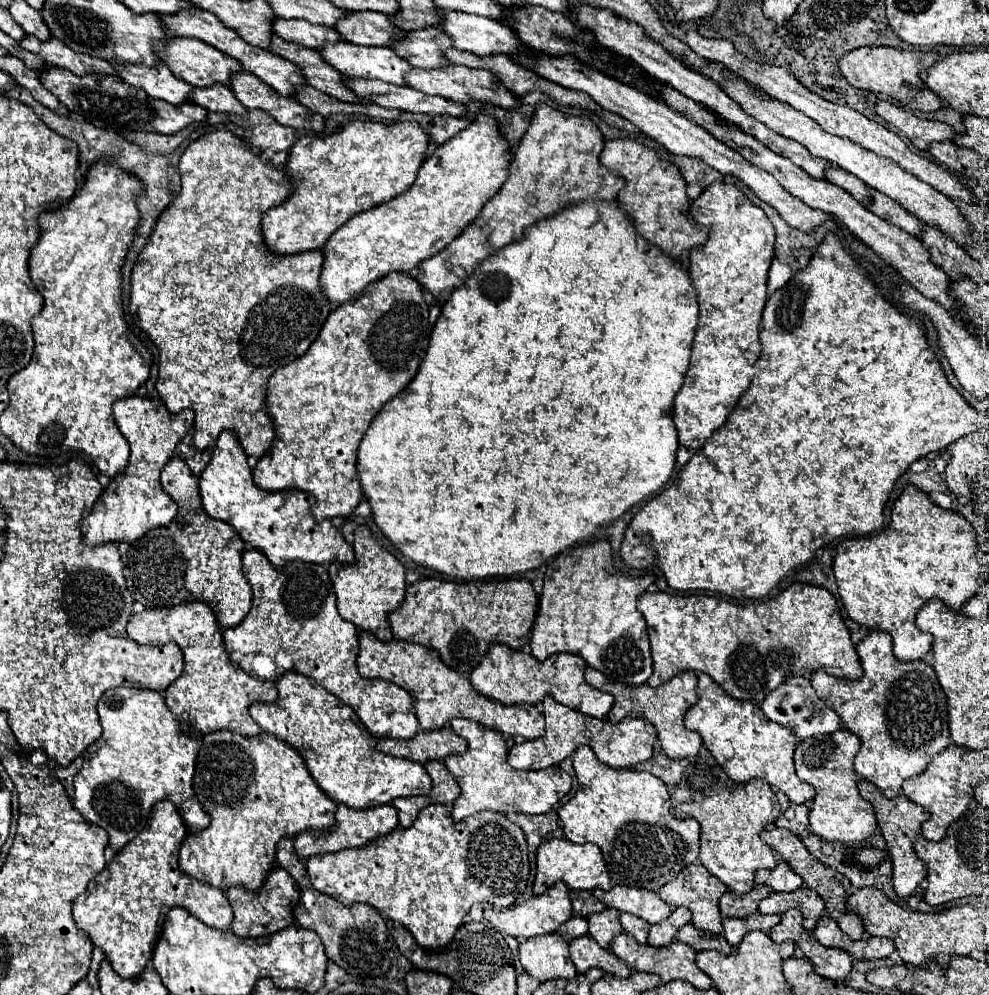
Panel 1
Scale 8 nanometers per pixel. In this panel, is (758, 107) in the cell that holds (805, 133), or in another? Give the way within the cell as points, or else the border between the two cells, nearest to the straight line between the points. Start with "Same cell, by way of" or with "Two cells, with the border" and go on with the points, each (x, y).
Same cell, by way of (779, 123)

